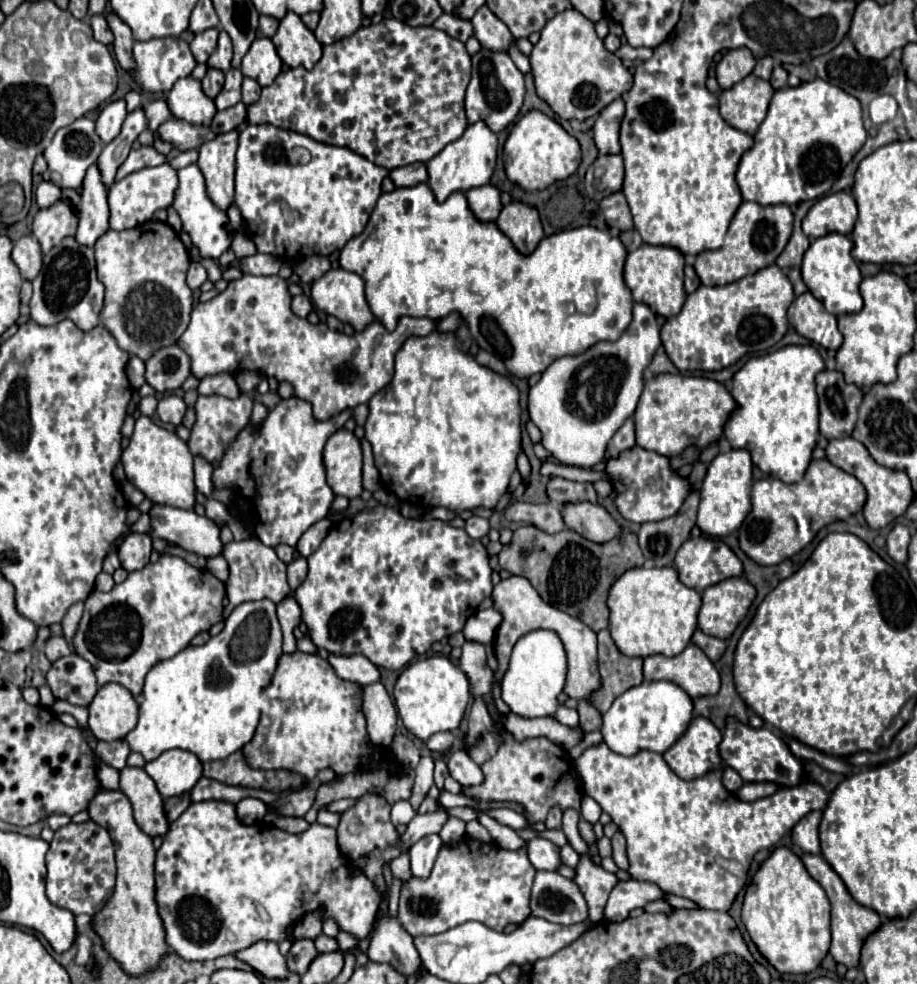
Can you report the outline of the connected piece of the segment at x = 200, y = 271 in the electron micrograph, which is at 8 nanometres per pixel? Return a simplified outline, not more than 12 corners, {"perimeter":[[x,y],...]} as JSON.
{"perimeter":[[192,260],[186,284],[198,290],[208,272],[200,262]]}

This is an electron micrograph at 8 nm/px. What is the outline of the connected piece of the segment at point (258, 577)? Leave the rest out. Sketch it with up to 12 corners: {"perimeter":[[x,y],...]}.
{"perimeter":[[258,538],[224,546],[224,619],[242,602],[292,592],[286,564]]}

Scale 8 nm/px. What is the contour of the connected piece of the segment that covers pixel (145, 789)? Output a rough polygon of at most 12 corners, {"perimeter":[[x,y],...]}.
{"perimeter":[[122,768],[120,790],[148,836],[168,830],[164,798],[144,768]]}

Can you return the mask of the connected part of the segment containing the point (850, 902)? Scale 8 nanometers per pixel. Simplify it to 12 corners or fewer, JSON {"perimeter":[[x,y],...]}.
{"perimeter":[[798,854],[832,904],[830,954],[858,966],[882,918],[860,906],[820,854]]}

